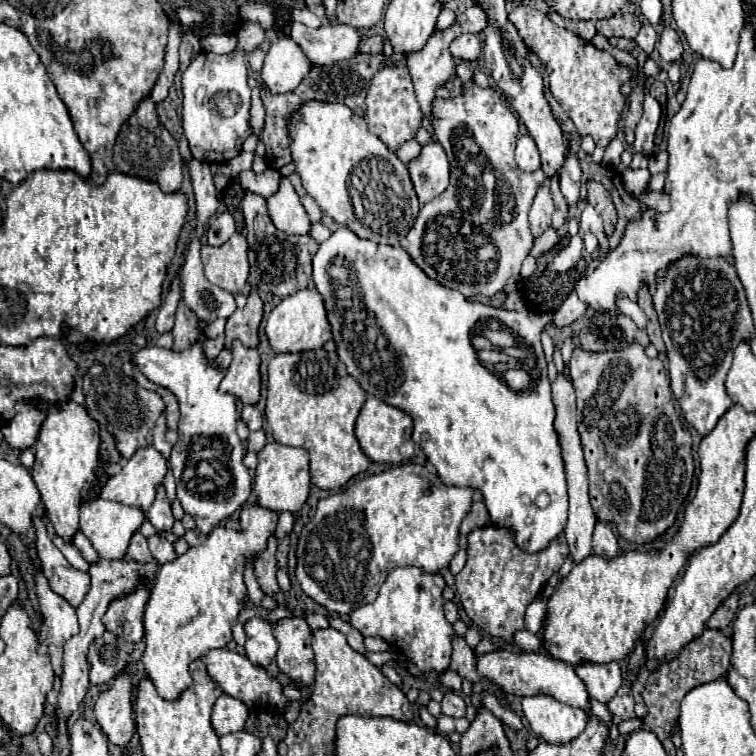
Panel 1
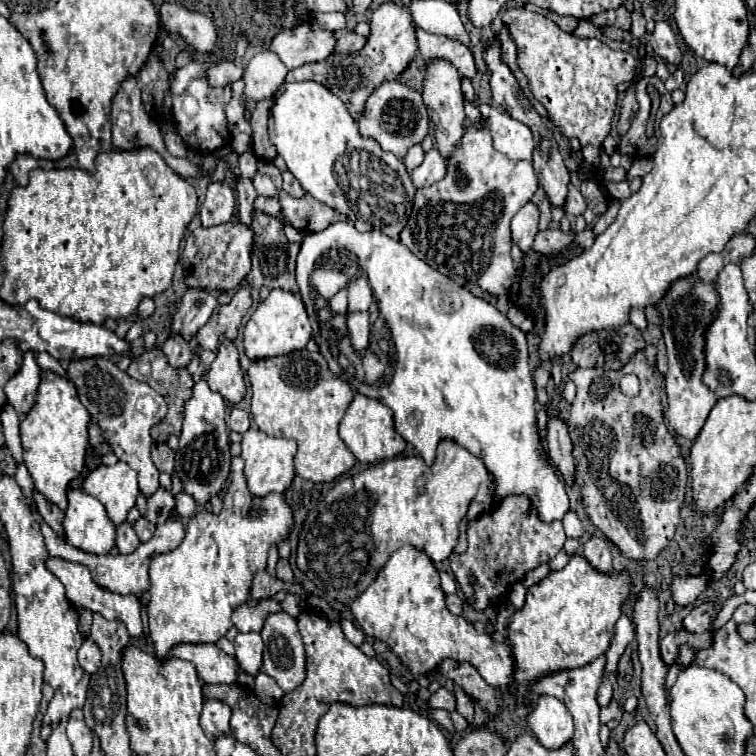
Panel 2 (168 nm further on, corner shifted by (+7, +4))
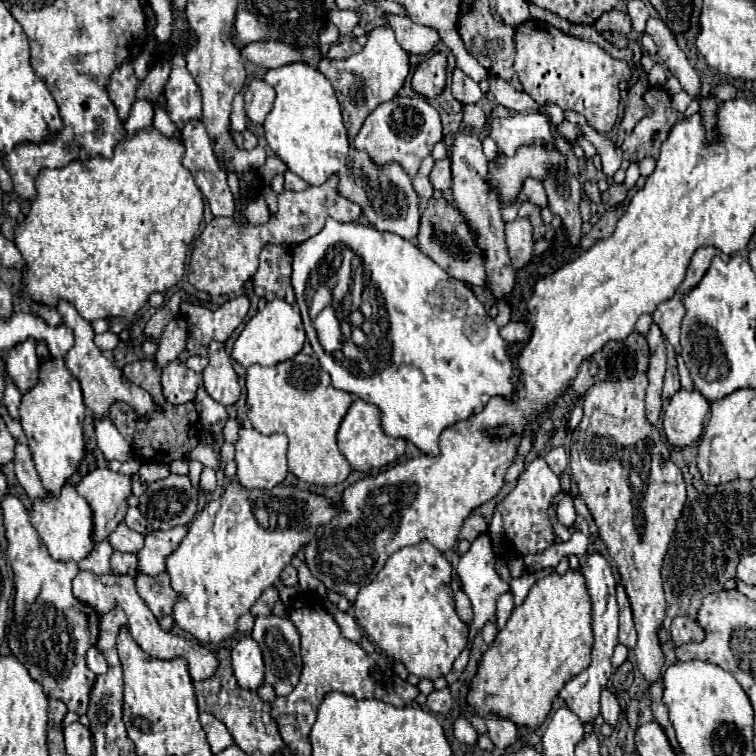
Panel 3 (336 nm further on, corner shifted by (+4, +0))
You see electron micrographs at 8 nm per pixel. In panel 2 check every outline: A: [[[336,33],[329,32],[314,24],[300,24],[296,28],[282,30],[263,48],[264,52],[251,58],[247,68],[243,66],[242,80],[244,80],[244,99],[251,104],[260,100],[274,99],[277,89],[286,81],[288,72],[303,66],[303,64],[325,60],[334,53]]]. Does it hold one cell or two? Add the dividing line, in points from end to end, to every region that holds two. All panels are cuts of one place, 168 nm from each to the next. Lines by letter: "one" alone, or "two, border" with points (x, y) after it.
A: two, border (266, 48), (279, 59), (290, 70)

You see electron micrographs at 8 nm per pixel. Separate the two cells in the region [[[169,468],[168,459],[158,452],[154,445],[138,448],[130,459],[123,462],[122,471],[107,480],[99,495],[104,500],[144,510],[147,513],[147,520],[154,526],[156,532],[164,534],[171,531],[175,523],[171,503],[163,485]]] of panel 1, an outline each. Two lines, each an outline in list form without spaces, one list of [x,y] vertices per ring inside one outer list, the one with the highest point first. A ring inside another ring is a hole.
[[[154,445],[138,448],[130,459],[123,462],[122,471],[107,480],[99,495],[104,500],[138,507],[147,513],[154,503],[158,487],[164,483],[169,468],[168,459],[158,452]]]
[[[164,485],[158,487],[154,503],[147,512],[147,520],[149,520],[150,524],[154,526],[156,532],[159,534],[172,530],[175,520]]]

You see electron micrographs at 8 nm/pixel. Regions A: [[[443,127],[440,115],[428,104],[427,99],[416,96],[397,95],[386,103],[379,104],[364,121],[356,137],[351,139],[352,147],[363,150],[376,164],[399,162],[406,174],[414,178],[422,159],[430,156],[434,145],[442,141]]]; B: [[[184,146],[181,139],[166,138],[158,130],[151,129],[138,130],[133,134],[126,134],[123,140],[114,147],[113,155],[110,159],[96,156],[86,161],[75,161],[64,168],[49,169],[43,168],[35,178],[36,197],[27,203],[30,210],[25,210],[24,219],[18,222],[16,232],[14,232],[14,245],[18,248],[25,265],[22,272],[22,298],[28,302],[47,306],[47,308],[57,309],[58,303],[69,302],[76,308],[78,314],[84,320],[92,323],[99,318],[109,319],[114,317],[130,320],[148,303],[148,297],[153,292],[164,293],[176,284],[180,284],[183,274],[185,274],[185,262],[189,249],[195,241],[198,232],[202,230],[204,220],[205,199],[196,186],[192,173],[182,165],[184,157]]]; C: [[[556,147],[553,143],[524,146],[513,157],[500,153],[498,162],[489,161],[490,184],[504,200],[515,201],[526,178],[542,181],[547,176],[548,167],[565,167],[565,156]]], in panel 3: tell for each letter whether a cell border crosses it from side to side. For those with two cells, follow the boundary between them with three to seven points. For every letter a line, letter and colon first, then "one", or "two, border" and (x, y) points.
A: one
B: one
C: one

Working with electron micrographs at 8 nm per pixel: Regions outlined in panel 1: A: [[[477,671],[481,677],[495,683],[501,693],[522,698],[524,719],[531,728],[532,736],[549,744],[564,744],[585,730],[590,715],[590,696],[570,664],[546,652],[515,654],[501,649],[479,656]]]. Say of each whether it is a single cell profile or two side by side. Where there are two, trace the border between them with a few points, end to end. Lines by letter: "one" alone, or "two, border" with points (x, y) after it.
A: two, border (521, 697), (538, 692), (547, 693), (559, 701), (574, 707), (581, 707), (588, 713)

